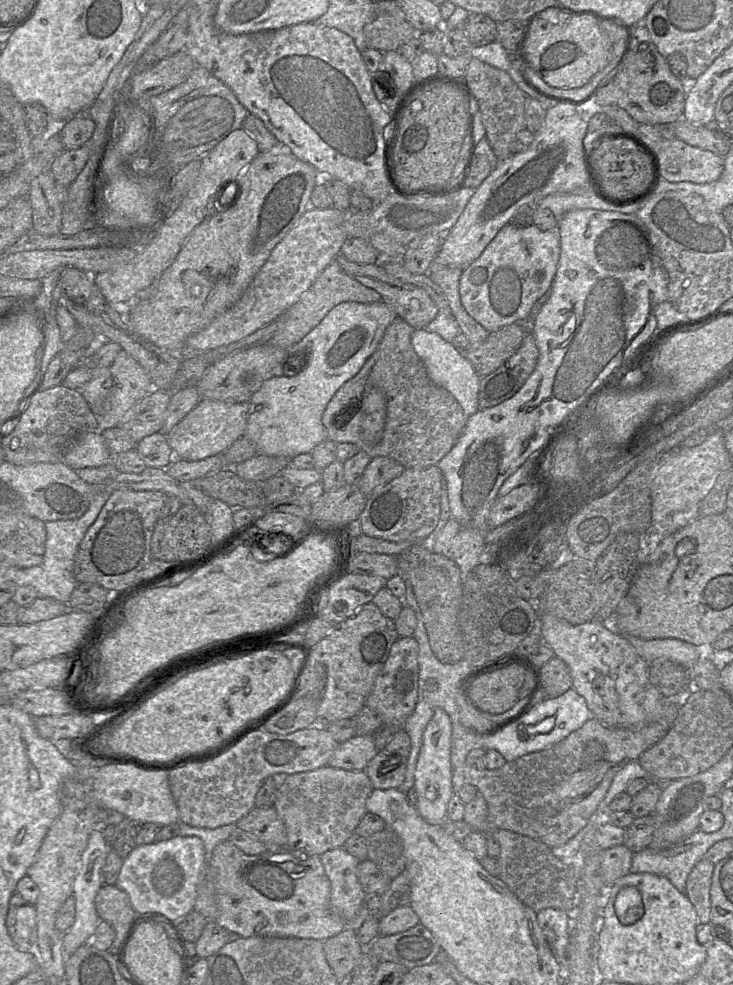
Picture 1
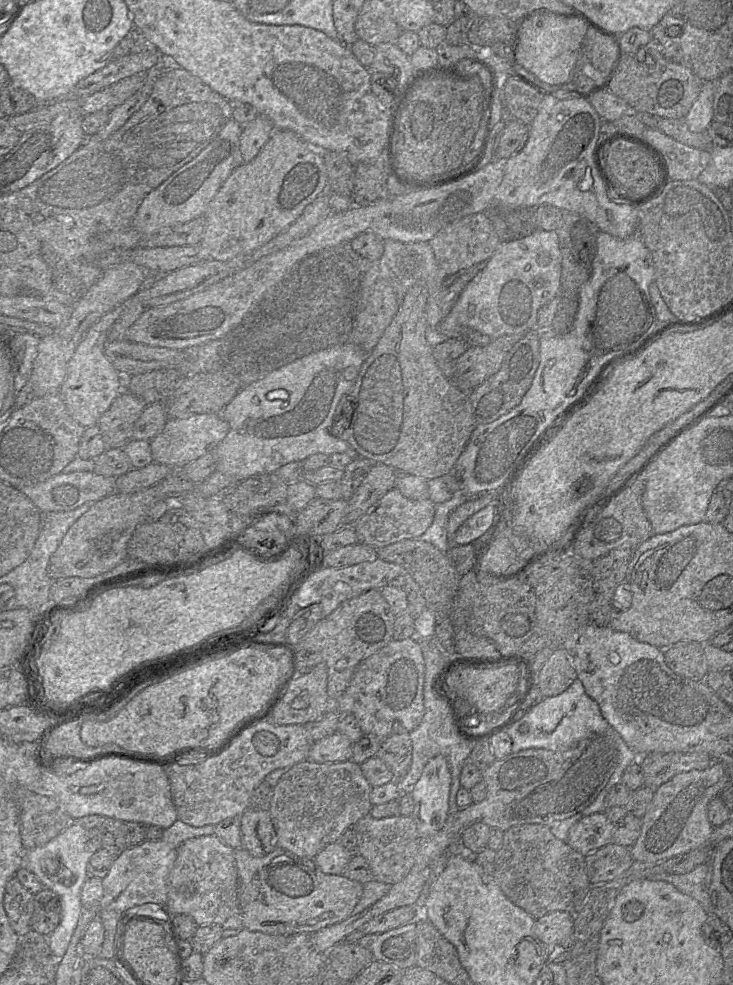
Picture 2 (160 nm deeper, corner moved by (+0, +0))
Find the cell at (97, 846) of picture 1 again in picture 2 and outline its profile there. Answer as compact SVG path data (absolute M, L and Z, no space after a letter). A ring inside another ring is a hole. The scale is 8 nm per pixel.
M73 821L70 826L44 846L24 852L21 868L33 873L44 889L53 891L61 900L60 923L48 936L50 950L56 959L61 959L65 955L84 909L81 902L81 891L90 876L88 873L90 858L91 853L87 850L87 830L79 821Z

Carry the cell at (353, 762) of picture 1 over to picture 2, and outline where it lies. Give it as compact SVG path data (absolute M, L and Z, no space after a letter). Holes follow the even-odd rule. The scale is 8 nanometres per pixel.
M339 732L313 742L307 760L315 763L345 762L351 758L352 742Z

